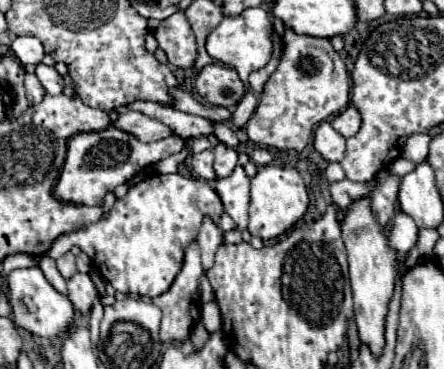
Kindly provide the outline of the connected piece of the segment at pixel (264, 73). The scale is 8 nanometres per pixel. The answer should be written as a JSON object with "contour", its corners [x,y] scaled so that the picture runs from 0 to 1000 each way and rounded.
{"contour":[[[619,92],[619,141],[615,141],[606,173],[601,173],[597,184],[588,184],[588,190],[574,190],[574,195],[561,206],[561,228],[565,228],[565,238],[570,238],[574,249],[592,249],[592,228],[601,222],[601,211],[619,195],[619,184],[624,184],[624,173],[628,173],[633,136],[637,136],[633,108],[628,108],[628,98]]]}

